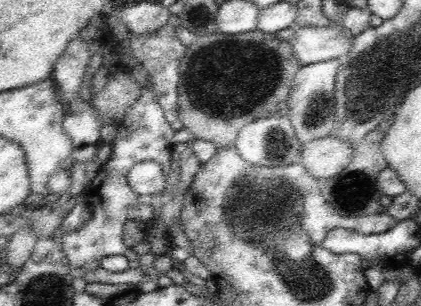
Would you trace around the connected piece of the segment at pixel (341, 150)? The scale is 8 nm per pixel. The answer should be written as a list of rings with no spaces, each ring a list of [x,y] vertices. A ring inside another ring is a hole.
[[[328,136],[306,142],[300,162],[310,175],[322,181],[336,176],[348,166],[352,150],[350,142]]]

